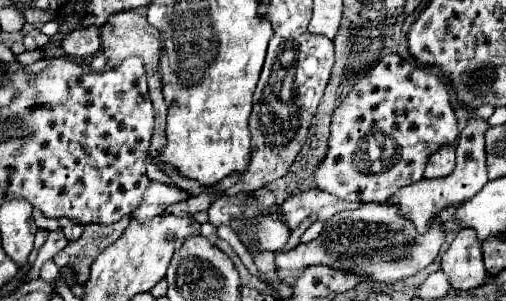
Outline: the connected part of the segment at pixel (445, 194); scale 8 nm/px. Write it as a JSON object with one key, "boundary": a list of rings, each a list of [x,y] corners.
{"boundary":[[[471,118],[467,122],[467,126],[461,130],[459,134],[459,142],[457,142],[457,162],[455,162],[455,170],[449,176],[443,178],[421,178],[419,182],[401,188],[395,196],[391,196],[391,204],[397,204],[401,208],[401,212],[405,216],[409,216],[409,220],[413,220],[413,224],[417,226],[419,232],[425,232],[425,224],[431,220],[431,216],[439,214],[441,208],[453,204],[461,204],[465,200],[469,200],[471,196],[475,196],[475,192],[479,192],[489,180],[487,180],[487,170],[485,170],[485,148],[483,148],[483,134],[487,132],[487,122],[485,120],[477,120]]]}

